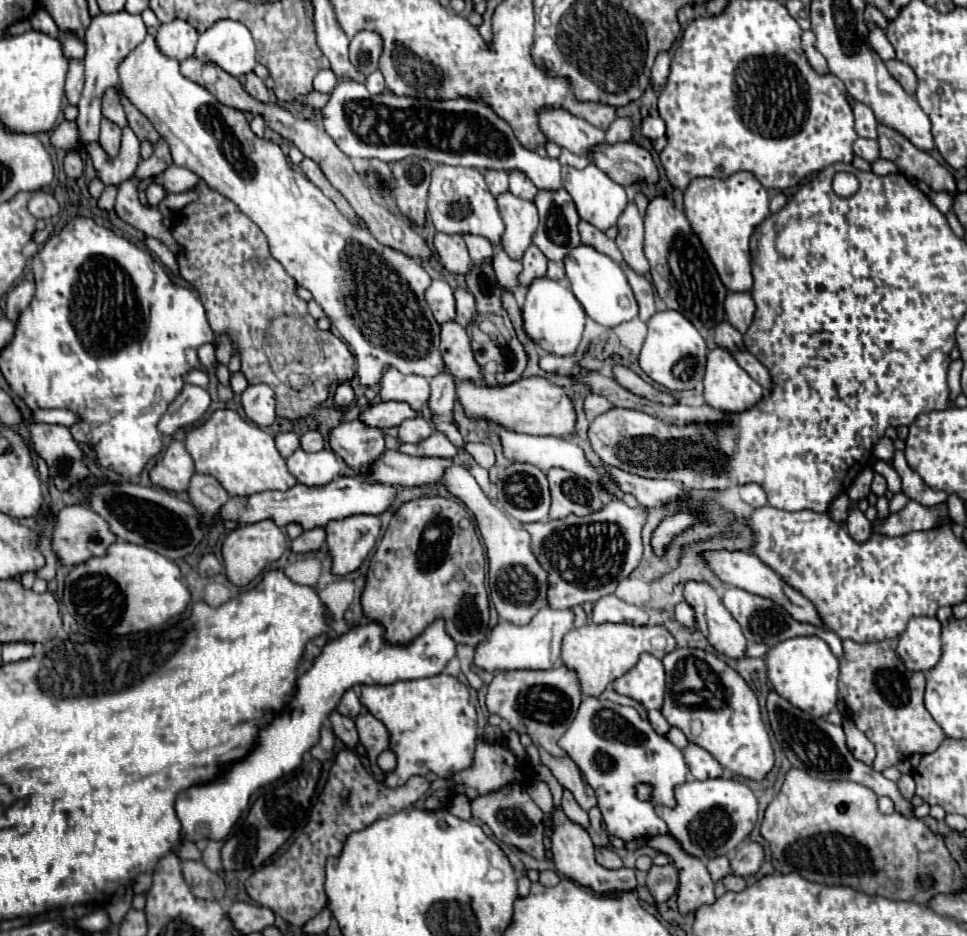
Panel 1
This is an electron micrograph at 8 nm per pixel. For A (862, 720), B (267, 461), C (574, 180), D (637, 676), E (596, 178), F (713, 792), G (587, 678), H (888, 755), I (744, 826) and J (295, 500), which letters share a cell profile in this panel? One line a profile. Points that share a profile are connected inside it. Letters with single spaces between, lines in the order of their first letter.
A H
B
C E
D
F I
G
J

